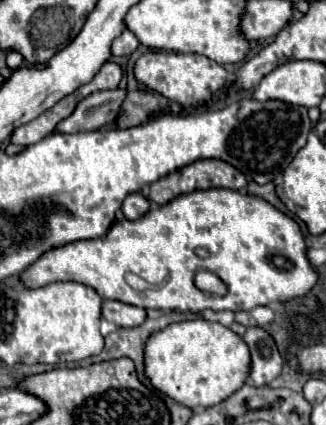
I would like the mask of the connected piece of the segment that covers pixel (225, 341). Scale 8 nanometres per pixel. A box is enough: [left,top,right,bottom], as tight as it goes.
[144,319,252,409]

